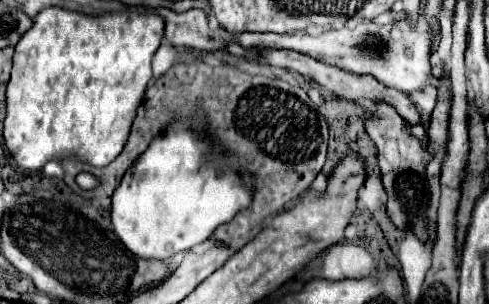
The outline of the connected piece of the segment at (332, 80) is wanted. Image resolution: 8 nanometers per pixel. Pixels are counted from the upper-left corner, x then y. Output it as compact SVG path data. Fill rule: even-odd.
M263 49L263 55L265 55L265 61L273 67L281 67L281 69L293 69L293 71L299 71L303 77L307 79L313 79L315 83L319 83L321 87L325 87L327 91L335 93L337 97L341 99L349 99L349 101L359 101L359 99L367 99L371 103L387 103L391 107L395 107L395 111L405 119L409 121L411 125L419 125L421 123L421 117L419 117L419 111L417 107L413 105L413 101L409 99L407 93L401 93L397 89L391 89L391 87L383 87L379 83L375 83L375 79L371 77L365 77L365 75L351 75L347 71L339 71L337 67L327 67L325 63L319 63L303 53L297 53L297 51L267 51Z

